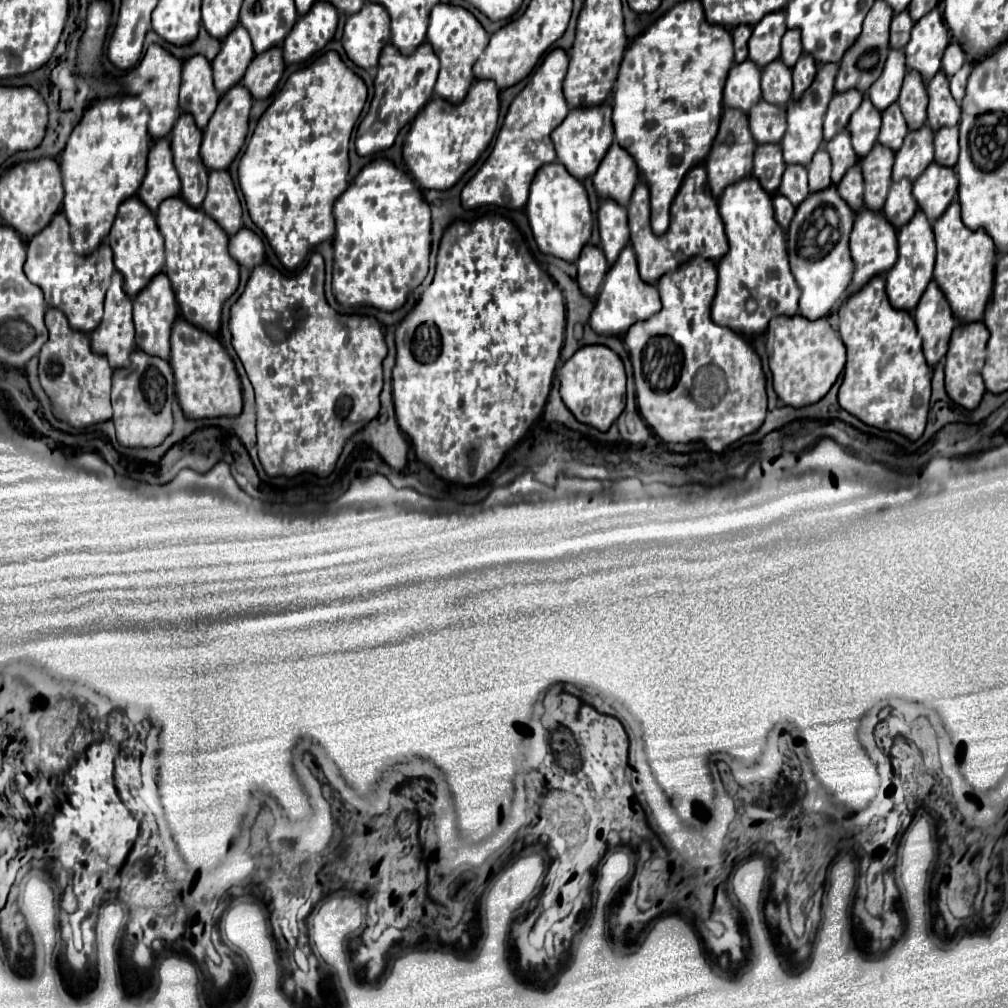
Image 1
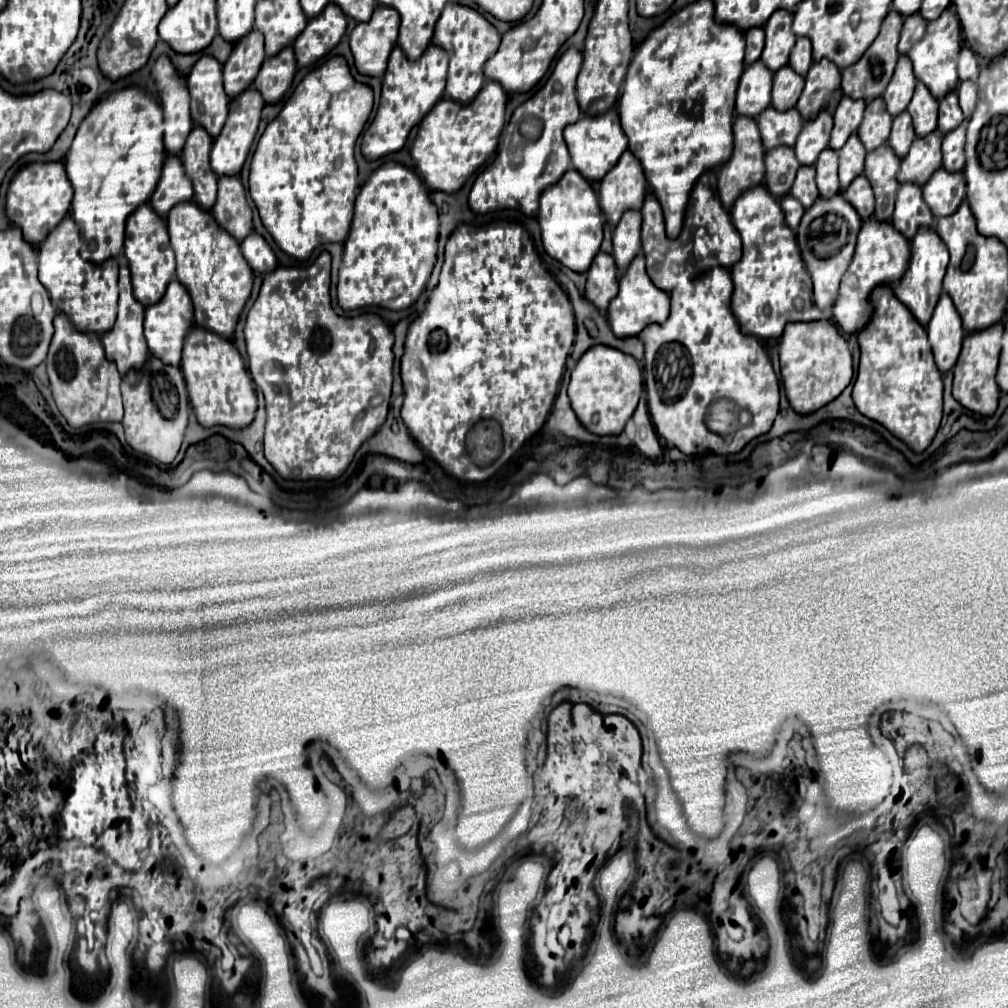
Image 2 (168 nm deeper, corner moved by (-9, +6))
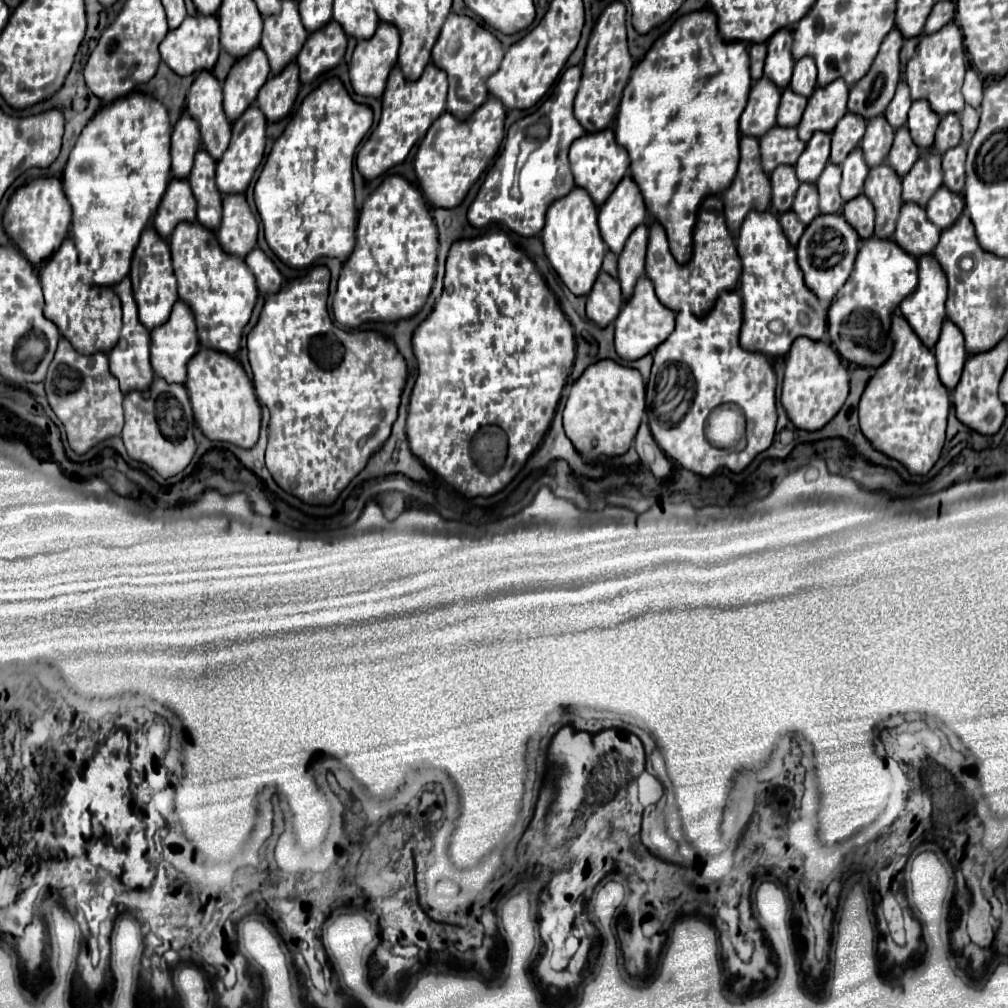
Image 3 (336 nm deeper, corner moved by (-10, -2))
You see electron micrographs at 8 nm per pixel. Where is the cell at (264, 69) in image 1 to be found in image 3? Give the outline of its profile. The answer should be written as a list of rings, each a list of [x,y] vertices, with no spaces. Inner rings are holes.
[[[296,62],[288,64],[282,74],[268,78],[268,82],[260,88],[256,98],[256,104],[264,112],[268,122],[278,122],[290,114],[294,100],[298,96],[298,88],[300,80]]]

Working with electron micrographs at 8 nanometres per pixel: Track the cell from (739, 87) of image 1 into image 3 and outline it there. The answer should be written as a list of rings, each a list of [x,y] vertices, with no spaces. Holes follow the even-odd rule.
[[[768,78],[754,82],[748,98],[748,106],[740,118],[740,132],[744,136],[760,138],[772,126],[776,126],[776,110],[780,104],[780,88],[772,86]]]

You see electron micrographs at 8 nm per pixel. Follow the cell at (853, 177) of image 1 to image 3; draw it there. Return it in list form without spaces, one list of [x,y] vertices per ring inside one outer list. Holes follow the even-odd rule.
[[[864,194],[844,204],[842,216],[860,238],[870,238],[874,234],[874,206]]]

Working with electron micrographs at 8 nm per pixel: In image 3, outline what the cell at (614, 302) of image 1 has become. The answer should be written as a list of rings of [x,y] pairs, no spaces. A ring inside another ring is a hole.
[[[644,276],[636,284],[634,296],[622,306],[616,318],[616,352],[622,360],[640,360],[646,354],[654,352],[674,330],[674,312],[660,304],[654,294],[652,282]]]

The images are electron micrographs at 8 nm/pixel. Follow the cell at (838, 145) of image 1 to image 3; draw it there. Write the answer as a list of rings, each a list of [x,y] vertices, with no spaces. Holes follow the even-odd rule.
[[[856,148],[852,150],[852,154],[848,154],[848,158],[840,164],[842,168],[842,184],[840,184],[840,196],[844,202],[856,198],[858,194],[862,194],[864,188],[864,180],[868,176],[868,166],[864,162],[862,150]]]

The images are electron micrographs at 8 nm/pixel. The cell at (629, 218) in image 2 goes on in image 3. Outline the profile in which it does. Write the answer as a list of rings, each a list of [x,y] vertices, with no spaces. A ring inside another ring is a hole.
[[[642,224],[630,234],[630,238],[618,258],[618,280],[622,286],[624,300],[632,298],[638,278],[644,276],[646,246],[648,246],[648,228]]]

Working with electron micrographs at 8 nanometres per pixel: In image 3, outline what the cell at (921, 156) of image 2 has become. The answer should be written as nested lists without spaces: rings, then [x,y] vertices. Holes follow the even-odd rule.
[[[932,150],[930,154],[922,156],[912,170],[902,178],[902,200],[914,202],[918,206],[926,206],[932,194],[942,186],[942,168],[940,168],[940,154]]]

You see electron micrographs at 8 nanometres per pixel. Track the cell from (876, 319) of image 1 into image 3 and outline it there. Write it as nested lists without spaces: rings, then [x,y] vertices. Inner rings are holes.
[[[894,316],[890,332],[896,350],[880,370],[874,370],[868,390],[864,390],[864,398],[860,400],[860,430],[872,448],[898,460],[910,474],[924,476],[936,464],[944,446],[950,412],[948,390],[938,378],[934,352],[920,342],[902,316]]]

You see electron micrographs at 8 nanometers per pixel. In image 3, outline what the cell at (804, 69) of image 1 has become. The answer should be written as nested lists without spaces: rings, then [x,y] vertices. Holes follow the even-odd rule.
[[[842,78],[834,80],[826,88],[816,88],[808,98],[802,122],[798,124],[798,136],[802,142],[808,142],[814,132],[832,132],[836,122],[846,114],[848,86]]]

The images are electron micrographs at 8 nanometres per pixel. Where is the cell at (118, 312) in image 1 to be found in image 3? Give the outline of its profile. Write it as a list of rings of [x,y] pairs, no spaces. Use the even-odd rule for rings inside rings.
[[[124,278],[120,284],[114,286],[114,292],[118,294],[118,298],[122,300],[122,310],[124,310],[124,326],[122,326],[122,336],[118,340],[118,344],[112,348],[110,352],[110,372],[118,378],[120,382],[120,390],[124,394],[138,390],[144,396],[148,396],[150,384],[154,380],[154,372],[150,366],[150,332],[140,324],[138,320],[138,310],[136,310],[136,300],[132,296],[132,286],[130,286],[130,278]]]

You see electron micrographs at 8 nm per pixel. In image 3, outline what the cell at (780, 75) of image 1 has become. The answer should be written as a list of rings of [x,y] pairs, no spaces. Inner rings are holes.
[[[782,90],[782,102],[780,102],[780,110],[778,110],[778,124],[788,128],[788,126],[798,126],[798,122],[802,120],[802,114],[806,110],[808,100],[796,92]]]

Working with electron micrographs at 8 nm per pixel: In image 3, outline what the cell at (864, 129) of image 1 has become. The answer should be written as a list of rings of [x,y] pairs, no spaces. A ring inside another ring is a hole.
[[[876,116],[876,118],[868,120],[866,134],[862,138],[860,148],[864,152],[864,160],[870,168],[880,166],[886,160],[886,156],[892,148],[892,140],[894,140],[894,130],[892,130],[892,126],[888,126],[884,116]]]

